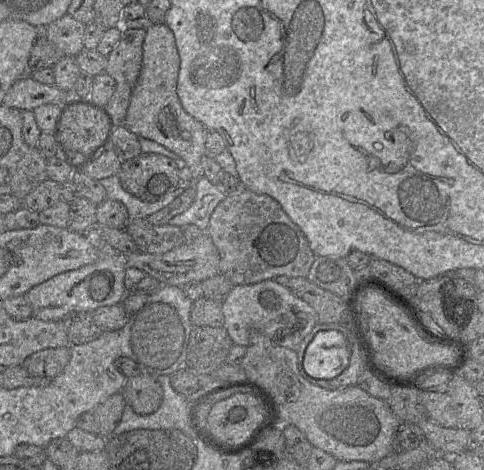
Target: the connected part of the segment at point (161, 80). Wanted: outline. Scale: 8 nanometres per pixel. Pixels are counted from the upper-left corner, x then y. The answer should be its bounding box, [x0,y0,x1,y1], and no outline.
[124,23,206,225]

